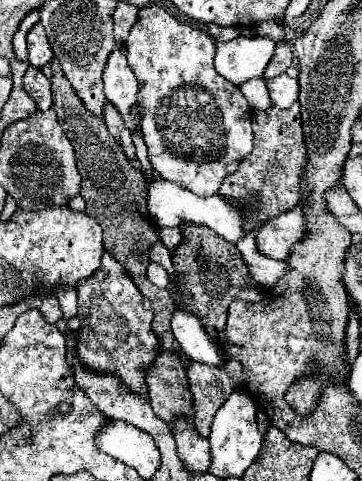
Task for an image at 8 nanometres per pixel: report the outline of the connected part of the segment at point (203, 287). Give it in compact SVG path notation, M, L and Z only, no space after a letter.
M181 226L183 244L173 250L173 266L179 274L177 292L183 304L201 320L205 332L217 340L221 346L227 344L225 322L227 308L233 300L259 302L263 300L263 288L253 280L241 252L227 240L219 238L211 228L205 226Z

